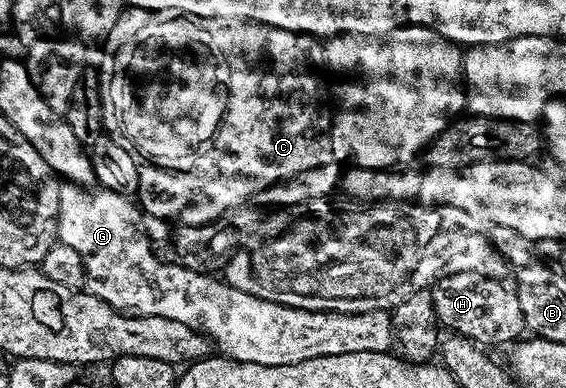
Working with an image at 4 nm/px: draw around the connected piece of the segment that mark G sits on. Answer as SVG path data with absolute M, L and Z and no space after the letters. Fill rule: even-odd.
M71 184L60 187L60 207L56 217L58 241L78 252L80 263L84 265L87 293L100 298L114 309L136 316L162 316L166 320L178 320L186 324L186 328L199 330L205 338L210 339L213 347L223 357L263 366L298 364L302 360L346 352L388 352L393 349L392 315L389 311L333 314L326 310L299 310L293 306L283 306L277 302L262 300L258 296L250 296L219 277L190 272L179 264L167 266L156 259L152 242L144 231L143 220L145 221L141 207L127 194L103 188L91 190Z

